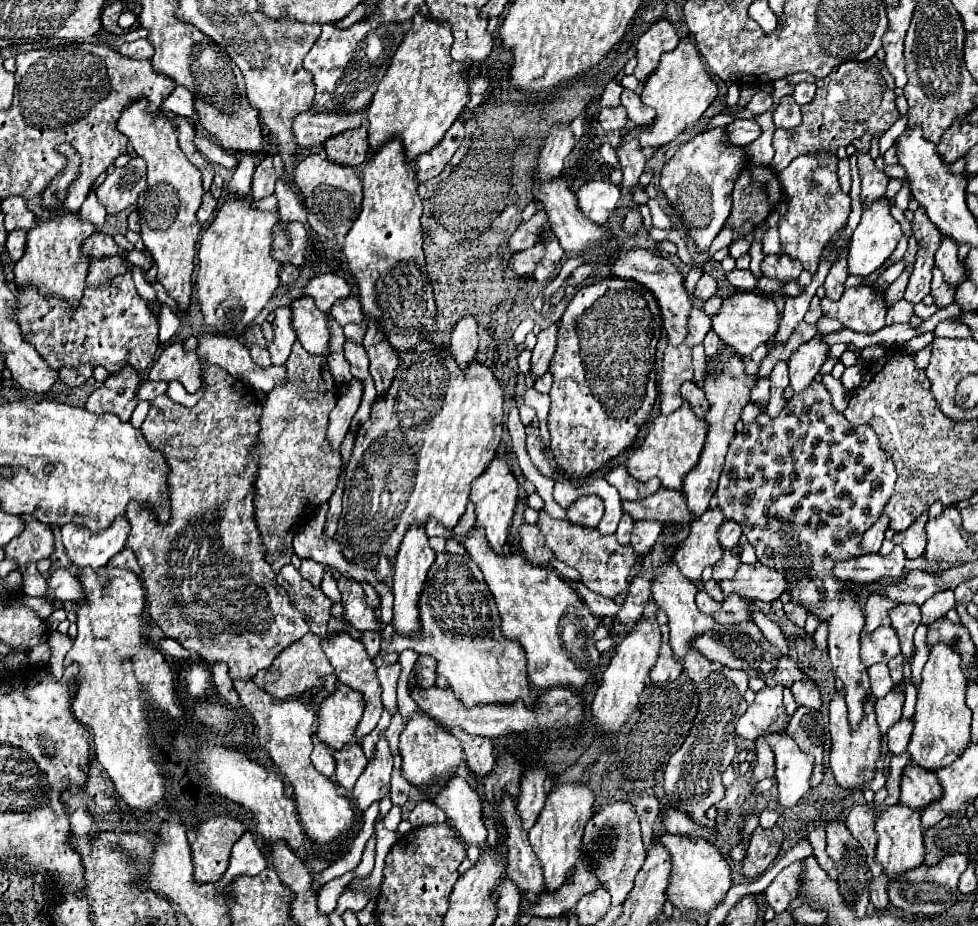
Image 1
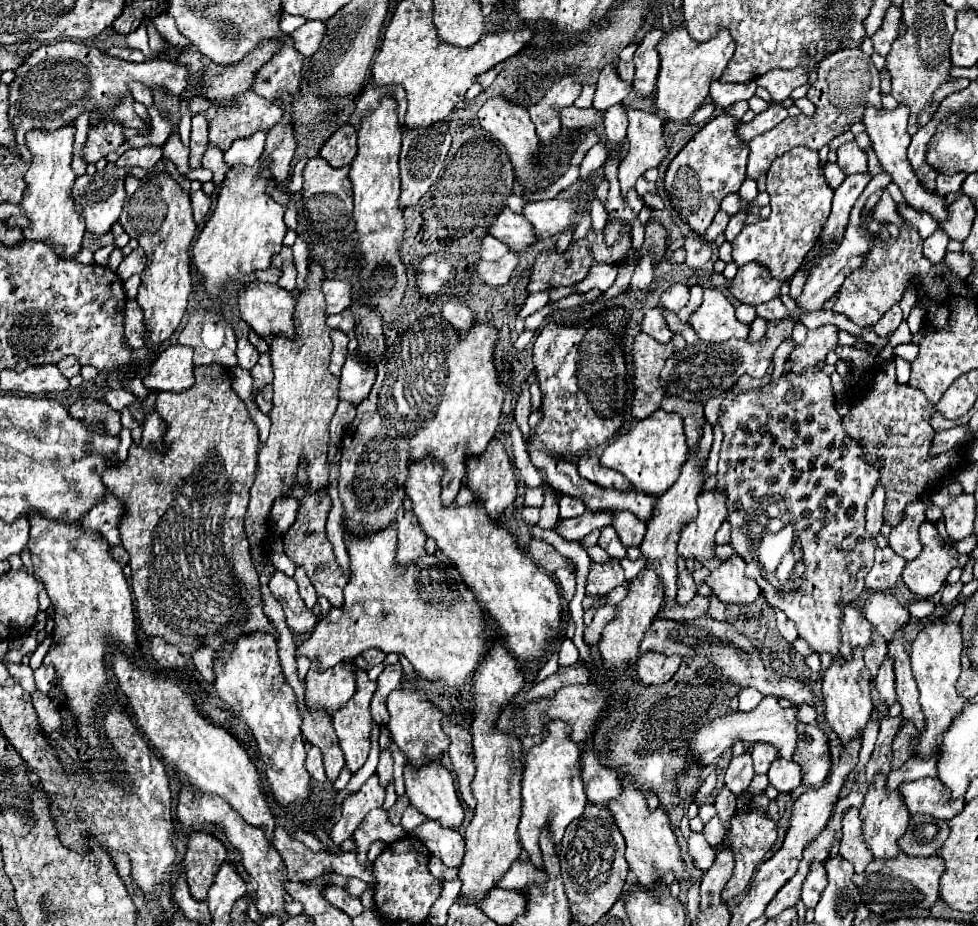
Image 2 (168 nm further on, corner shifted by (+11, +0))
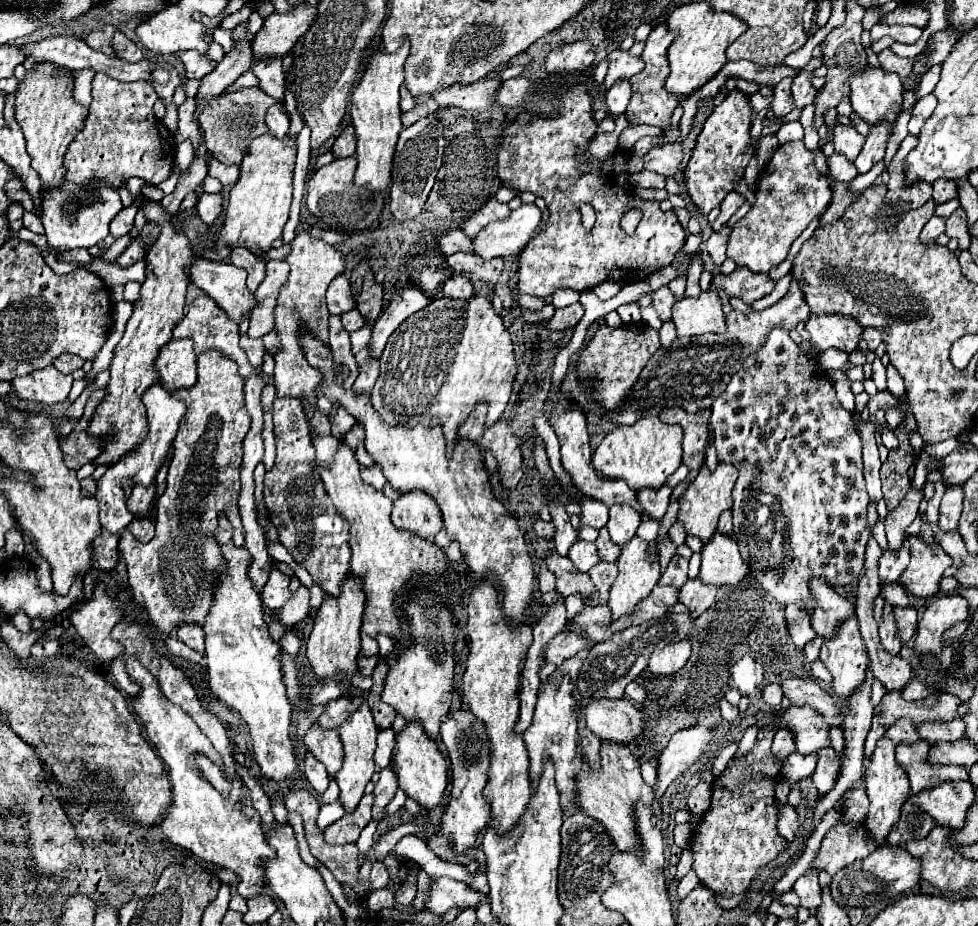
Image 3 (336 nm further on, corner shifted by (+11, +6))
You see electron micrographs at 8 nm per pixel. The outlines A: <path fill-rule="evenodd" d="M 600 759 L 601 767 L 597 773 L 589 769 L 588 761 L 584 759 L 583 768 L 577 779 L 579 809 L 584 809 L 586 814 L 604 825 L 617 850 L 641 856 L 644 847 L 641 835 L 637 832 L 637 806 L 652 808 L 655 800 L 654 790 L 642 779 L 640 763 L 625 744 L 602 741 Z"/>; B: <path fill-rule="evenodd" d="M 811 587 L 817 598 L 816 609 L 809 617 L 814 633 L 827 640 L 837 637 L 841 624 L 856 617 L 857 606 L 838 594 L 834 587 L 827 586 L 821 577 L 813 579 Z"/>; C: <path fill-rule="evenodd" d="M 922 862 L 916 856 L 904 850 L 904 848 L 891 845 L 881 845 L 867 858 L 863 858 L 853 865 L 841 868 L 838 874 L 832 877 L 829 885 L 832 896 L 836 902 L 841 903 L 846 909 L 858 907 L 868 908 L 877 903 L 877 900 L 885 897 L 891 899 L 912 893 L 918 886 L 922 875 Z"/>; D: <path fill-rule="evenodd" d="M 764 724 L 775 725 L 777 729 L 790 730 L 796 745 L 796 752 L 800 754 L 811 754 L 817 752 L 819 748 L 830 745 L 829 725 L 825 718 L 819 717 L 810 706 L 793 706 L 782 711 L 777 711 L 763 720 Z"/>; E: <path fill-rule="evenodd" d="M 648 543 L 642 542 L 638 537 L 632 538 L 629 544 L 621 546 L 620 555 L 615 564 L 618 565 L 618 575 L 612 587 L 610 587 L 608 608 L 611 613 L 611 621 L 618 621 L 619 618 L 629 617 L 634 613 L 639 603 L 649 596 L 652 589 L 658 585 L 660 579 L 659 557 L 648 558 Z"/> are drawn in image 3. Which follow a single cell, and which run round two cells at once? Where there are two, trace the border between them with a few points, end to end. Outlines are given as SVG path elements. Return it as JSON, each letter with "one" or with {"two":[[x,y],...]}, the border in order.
{"A":"one","B":"one","C":"one","D":"one","E":"one"}

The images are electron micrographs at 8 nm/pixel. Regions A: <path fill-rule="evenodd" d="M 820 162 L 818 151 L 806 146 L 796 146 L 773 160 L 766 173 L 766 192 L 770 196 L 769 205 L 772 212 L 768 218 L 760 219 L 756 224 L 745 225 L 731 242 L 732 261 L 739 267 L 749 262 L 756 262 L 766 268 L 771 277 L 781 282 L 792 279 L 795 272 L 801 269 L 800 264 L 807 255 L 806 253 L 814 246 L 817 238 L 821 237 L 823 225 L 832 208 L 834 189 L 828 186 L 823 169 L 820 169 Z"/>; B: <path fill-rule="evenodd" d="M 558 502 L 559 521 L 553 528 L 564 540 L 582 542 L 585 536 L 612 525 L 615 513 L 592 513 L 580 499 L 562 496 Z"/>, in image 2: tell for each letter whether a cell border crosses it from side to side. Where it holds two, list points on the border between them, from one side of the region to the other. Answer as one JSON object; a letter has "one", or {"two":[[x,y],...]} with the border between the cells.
{"A":"one","B":{"two":[[586,508],[580,514],[560,519]]}}

